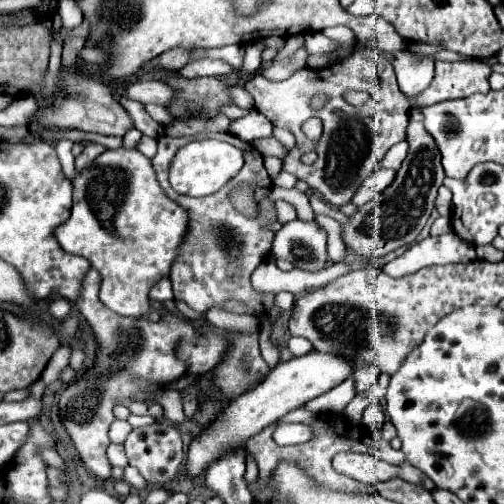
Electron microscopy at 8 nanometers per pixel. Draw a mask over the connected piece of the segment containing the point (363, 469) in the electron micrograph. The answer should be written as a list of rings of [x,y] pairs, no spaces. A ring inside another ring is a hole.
[[[337,453],[333,457],[333,469],[349,475],[365,485],[375,485],[387,479],[405,479],[409,483],[417,483],[421,487],[425,487],[427,491],[431,491],[435,485],[433,481],[429,481],[429,477],[425,477],[419,469],[415,469],[413,465],[409,465],[409,461],[403,461],[399,465],[391,465],[385,461],[379,461],[375,457],[367,457],[365,453]]]

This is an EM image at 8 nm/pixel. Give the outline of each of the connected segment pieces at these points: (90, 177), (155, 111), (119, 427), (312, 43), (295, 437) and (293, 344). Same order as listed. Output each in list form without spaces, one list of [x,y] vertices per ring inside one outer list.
[[[107,149],[93,165],[75,173],[73,183],[73,209],[69,219],[55,229],[55,239],[61,249],[71,255],[85,257],[93,269],[101,273],[99,299],[123,317],[143,317],[149,313],[149,289],[161,279],[169,277],[171,265],[179,255],[179,247],[189,231],[189,211],[169,199],[161,189],[151,159],[137,149]]]
[[[145,105],[145,111],[159,123],[159,125],[163,125],[163,127],[169,127],[171,123],[173,123],[173,117],[169,115],[169,111],[165,109],[165,107],[161,107],[161,105]]]
[[[115,419],[115,421],[111,423],[111,429],[109,429],[111,443],[123,443],[125,437],[129,435],[129,431],[131,431],[131,425],[129,425],[127,421],[119,421],[119,419]]]
[[[314,32],[305,35],[304,46],[307,47],[309,55],[315,55],[315,53],[331,53],[337,50],[340,44],[329,39],[322,32]]]
[[[281,423],[277,425],[273,436],[278,445],[285,446],[305,443],[313,437],[313,432],[309,429],[309,425]]]
[[[291,337],[288,342],[288,349],[293,356],[305,355],[312,350],[312,344],[302,337]]]

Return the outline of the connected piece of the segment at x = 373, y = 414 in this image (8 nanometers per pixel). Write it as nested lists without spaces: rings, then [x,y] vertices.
[[[379,403],[379,409],[367,409],[367,411],[365,411],[363,423],[365,423],[371,431],[381,431],[381,429],[383,429],[383,421],[385,421],[383,403]]]

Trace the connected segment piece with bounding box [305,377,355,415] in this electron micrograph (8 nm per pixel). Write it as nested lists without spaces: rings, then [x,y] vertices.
[[[349,377],[341,385],[327,391],[325,395],[319,395],[311,399],[309,403],[305,403],[305,407],[317,415],[329,415],[329,413],[341,415],[353,397],[355,397],[355,387],[353,387],[353,379]]]

